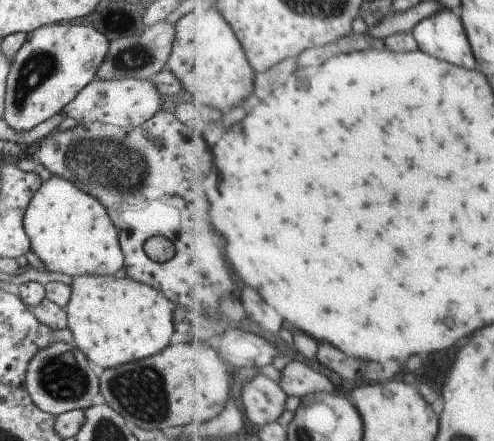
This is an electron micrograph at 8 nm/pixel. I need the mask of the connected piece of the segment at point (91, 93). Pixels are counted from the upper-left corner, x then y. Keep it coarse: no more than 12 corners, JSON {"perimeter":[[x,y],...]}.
{"perimeter":[[95,77],[60,113],[140,127],[167,105],[152,79]]}

